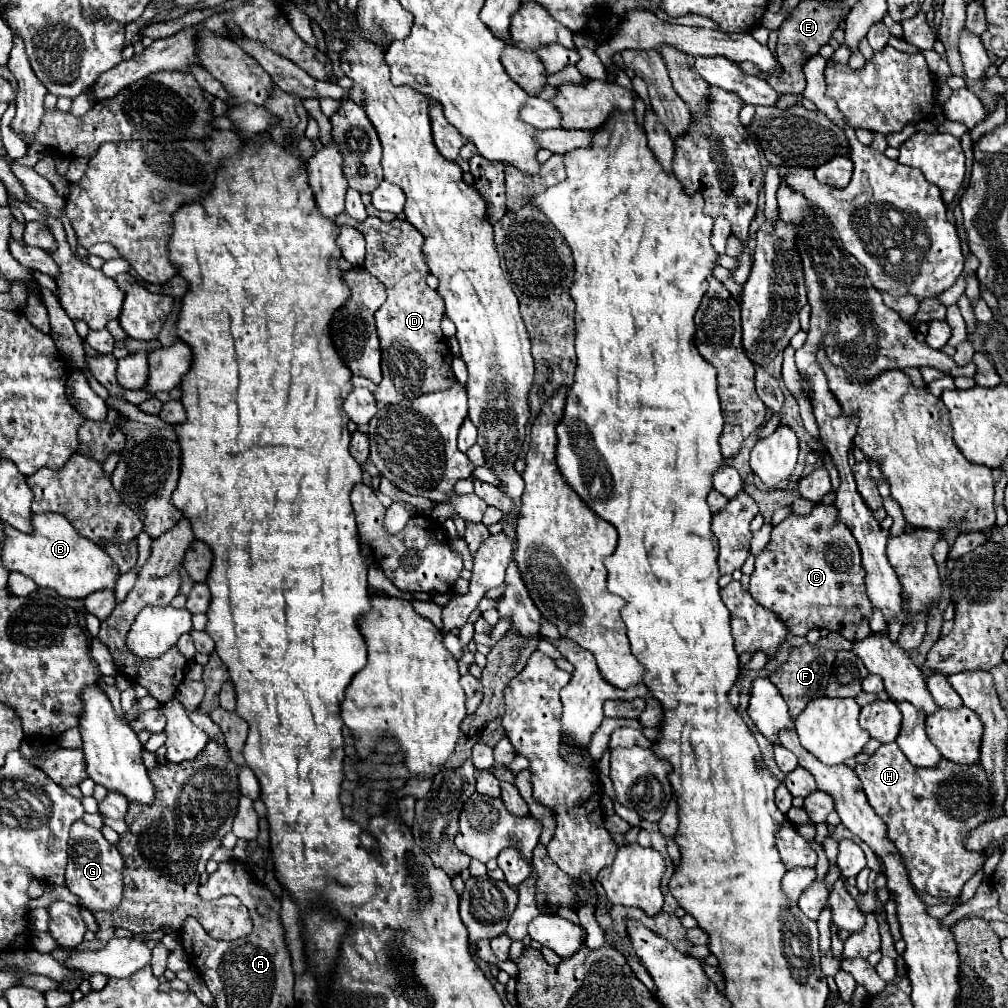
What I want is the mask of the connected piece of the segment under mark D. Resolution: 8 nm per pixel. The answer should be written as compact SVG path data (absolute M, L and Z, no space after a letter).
M347 213L337 215L335 223L357 227L367 241L367 255L363 267L377 277L387 289L387 301L375 313L375 327L381 341L381 369L383 381L375 393L377 401L401 403L411 399L411 395L423 395L433 391L443 391L457 379L451 371L453 355L447 347L445 335L441 333L443 301L435 289L429 289L425 277L429 267L425 263L421 245L423 235L407 221L383 223L377 217L367 217L363 223L355 221Z

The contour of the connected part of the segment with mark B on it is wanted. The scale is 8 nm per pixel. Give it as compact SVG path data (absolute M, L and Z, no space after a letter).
M33 513L31 525L33 533L21 533L3 523L3 561L9 571L19 571L39 587L49 587L61 597L71 599L85 599L95 591L113 587L119 579L119 569L113 559L99 545L81 537L63 515Z

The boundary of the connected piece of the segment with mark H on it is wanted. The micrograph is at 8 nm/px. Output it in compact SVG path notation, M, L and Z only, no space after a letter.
M887 743L887 745L881 745L875 751L875 755L869 757L867 763L857 765L853 771L861 779L871 807L885 821L889 839L901 851L901 857L905 861L905 867L909 871L909 881L913 883L913 887L933 897L957 899L961 895L963 885L971 879L971 875L979 869L983 861L981 853L969 853L963 847L965 835L977 825L985 823L989 815L991 789L989 789L987 773L983 771L983 767L971 765L971 767L961 769L959 765L953 765L943 759L941 765L935 769L921 769L909 763L909 759L899 751L897 743Z

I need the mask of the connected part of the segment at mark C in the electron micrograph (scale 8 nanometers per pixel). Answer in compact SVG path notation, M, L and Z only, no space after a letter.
M815 505L805 517L787 515L777 527L773 527L769 545L755 557L749 593L757 603L777 613L793 635L807 635L811 629L829 629L841 633L849 641L857 641L871 633L869 619L873 615L873 607L865 593L861 551L849 527L837 519L837 509L833 505Z

